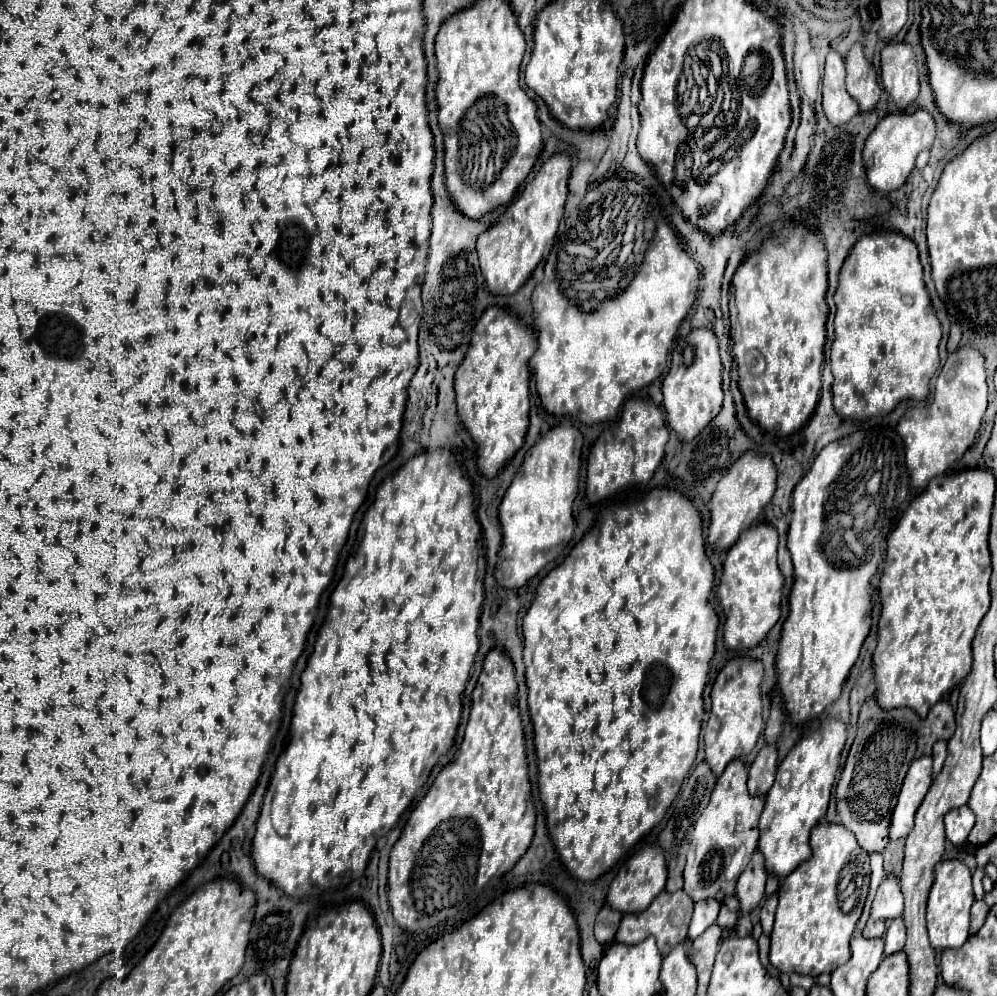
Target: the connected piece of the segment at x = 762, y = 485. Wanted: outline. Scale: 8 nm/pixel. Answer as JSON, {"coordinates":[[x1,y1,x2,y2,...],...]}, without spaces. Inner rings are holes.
{"coordinates":[[756,452,742,454,726,476,718,482,712,500,710,500,710,528,708,528,708,544,714,550,730,548,738,536,762,514,764,506,772,500,776,490,776,464,770,456,762,456]]}

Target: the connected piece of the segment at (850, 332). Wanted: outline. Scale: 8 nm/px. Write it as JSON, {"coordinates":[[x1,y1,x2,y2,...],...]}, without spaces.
{"coordinates":[[876,232,862,236,850,250,834,294,834,344,832,344,832,396,834,410,842,418,870,418,890,412,900,400,924,400,930,378,940,366,938,344,942,324,932,312,932,302,922,280,918,246,900,232]]}

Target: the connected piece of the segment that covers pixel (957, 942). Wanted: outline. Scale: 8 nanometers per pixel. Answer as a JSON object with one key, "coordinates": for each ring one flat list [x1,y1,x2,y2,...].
{"coordinates":[[942,860,936,864,934,884,928,898,928,936,932,948,960,948,968,938,970,928,970,908,974,904,974,892,972,892,972,872,964,864,964,860]]}

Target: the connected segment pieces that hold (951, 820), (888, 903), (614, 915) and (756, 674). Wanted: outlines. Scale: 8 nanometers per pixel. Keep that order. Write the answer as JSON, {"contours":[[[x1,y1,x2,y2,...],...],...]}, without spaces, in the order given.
{"contours":[[[968,806,954,808,952,812,946,814,944,826,946,826,946,838,954,846,960,846,966,842,970,830,974,828,974,812]],[[888,876,882,880,876,898,870,908,870,920,890,920,902,914,904,902,902,902,902,892,900,884,894,876]],[[604,904,598,918,596,918,596,926,594,926,594,936,598,942,602,944,610,944,614,940,614,934,616,934,616,928,620,924,620,918,622,914,616,912,612,906]],[[732,658,718,674,712,686,712,712,704,730,706,744,706,762,712,772,720,776,726,764,734,758,750,754,758,742,758,736,764,728,762,718,762,692,760,684,764,682,764,666,754,658]]]}

